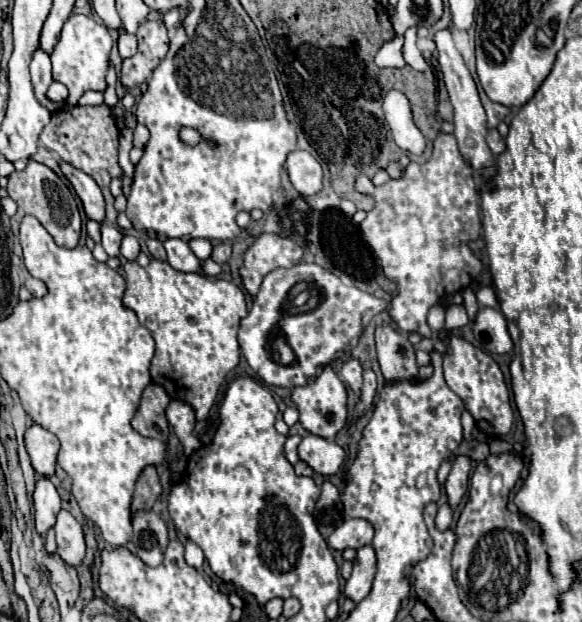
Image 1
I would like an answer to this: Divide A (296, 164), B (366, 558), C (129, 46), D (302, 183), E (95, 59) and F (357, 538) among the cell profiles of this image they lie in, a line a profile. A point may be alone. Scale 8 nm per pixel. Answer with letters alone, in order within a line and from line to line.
A D
B
C
E
F

